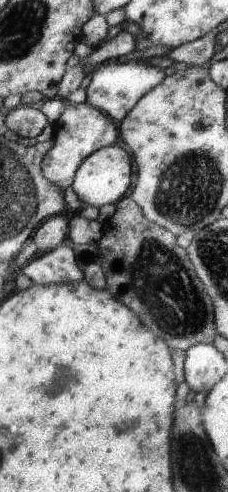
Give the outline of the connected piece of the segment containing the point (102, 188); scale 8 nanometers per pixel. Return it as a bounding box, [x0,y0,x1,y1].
[71,144,134,208]

